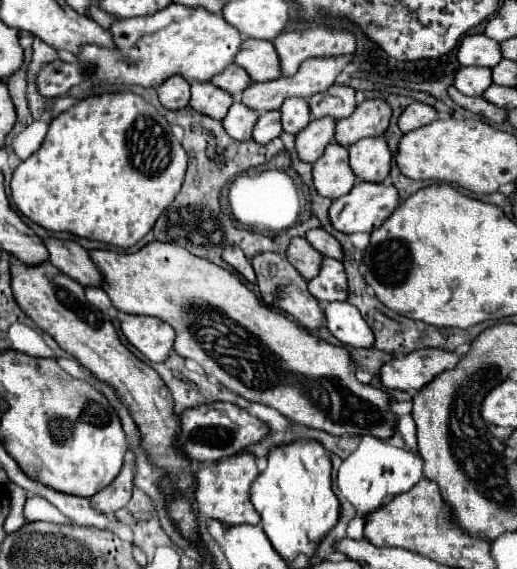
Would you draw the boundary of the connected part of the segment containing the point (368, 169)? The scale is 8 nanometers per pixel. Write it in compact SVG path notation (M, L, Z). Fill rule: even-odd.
M364 138L348 148L350 168L360 182L386 182L390 172L390 150L384 138Z

